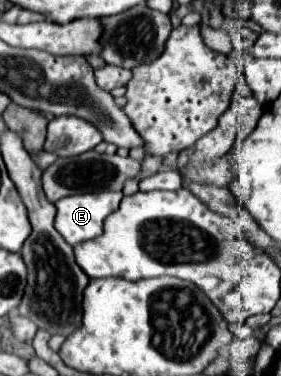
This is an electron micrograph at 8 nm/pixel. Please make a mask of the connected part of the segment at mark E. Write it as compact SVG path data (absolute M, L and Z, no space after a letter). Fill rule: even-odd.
M122 192L66 196L54 204L56 206L54 228L70 246L96 238L102 234L104 218L118 208L122 196L124 196Z

